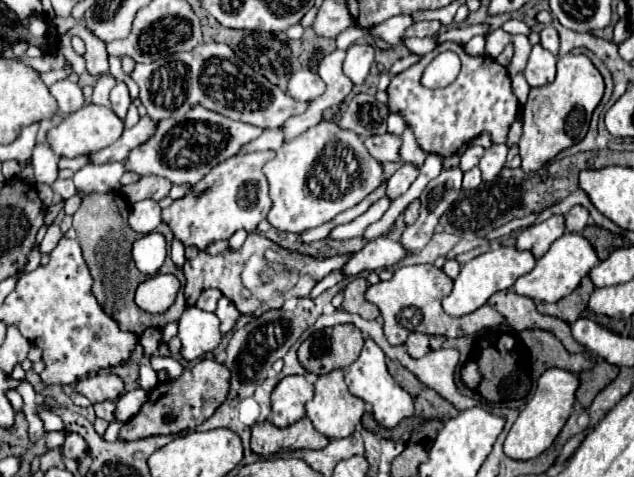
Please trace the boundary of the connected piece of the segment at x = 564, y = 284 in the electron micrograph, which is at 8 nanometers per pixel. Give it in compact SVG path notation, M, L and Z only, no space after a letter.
M564 232L552 246L550 250L536 262L534 270L520 276L514 284L514 292L528 296L532 300L542 300L542 302L558 302L560 298L572 294L572 290L580 284L580 280L598 264L598 256L590 242L582 234L572 234Z

